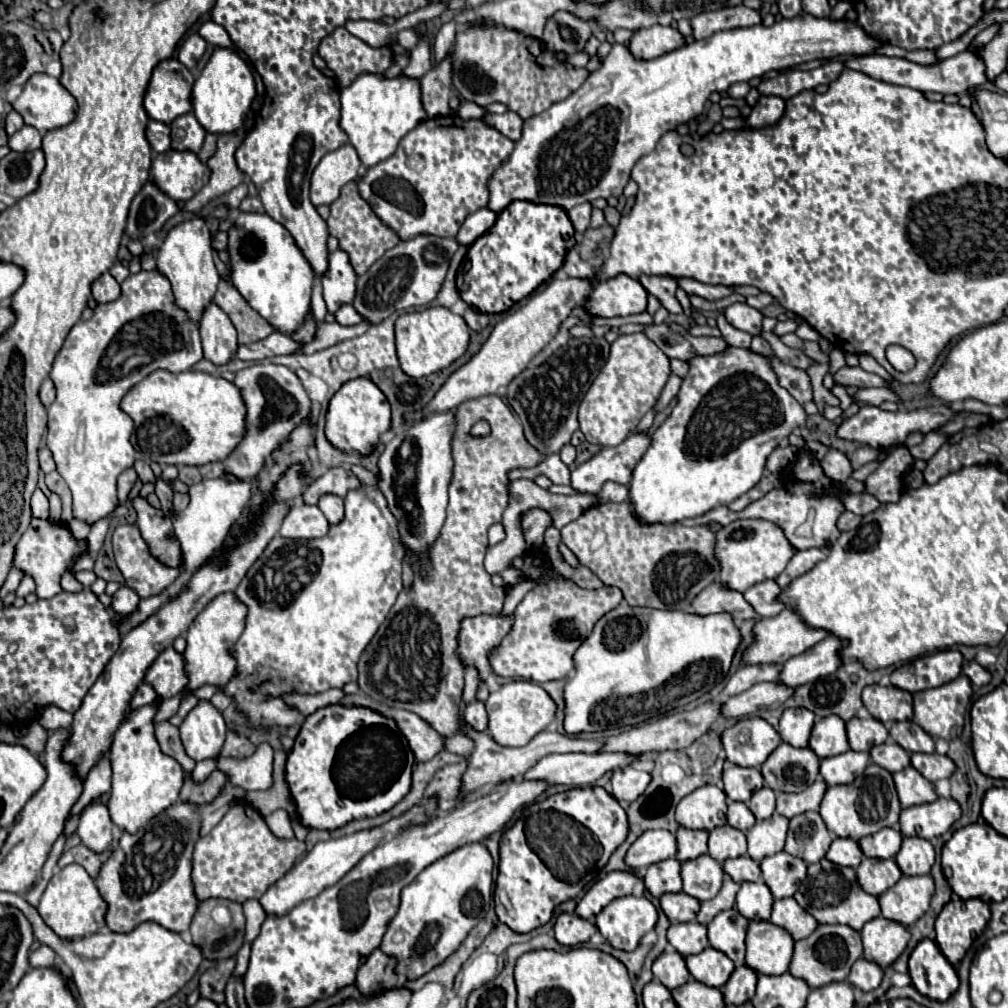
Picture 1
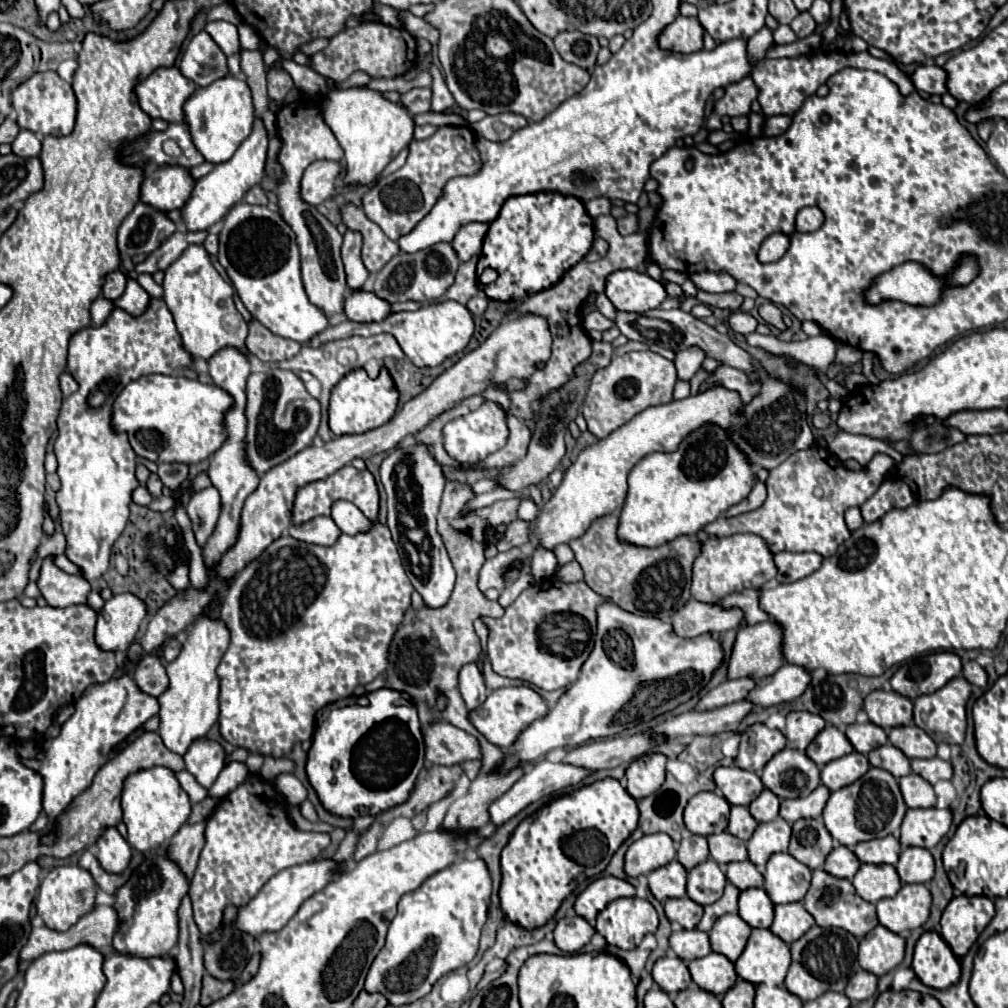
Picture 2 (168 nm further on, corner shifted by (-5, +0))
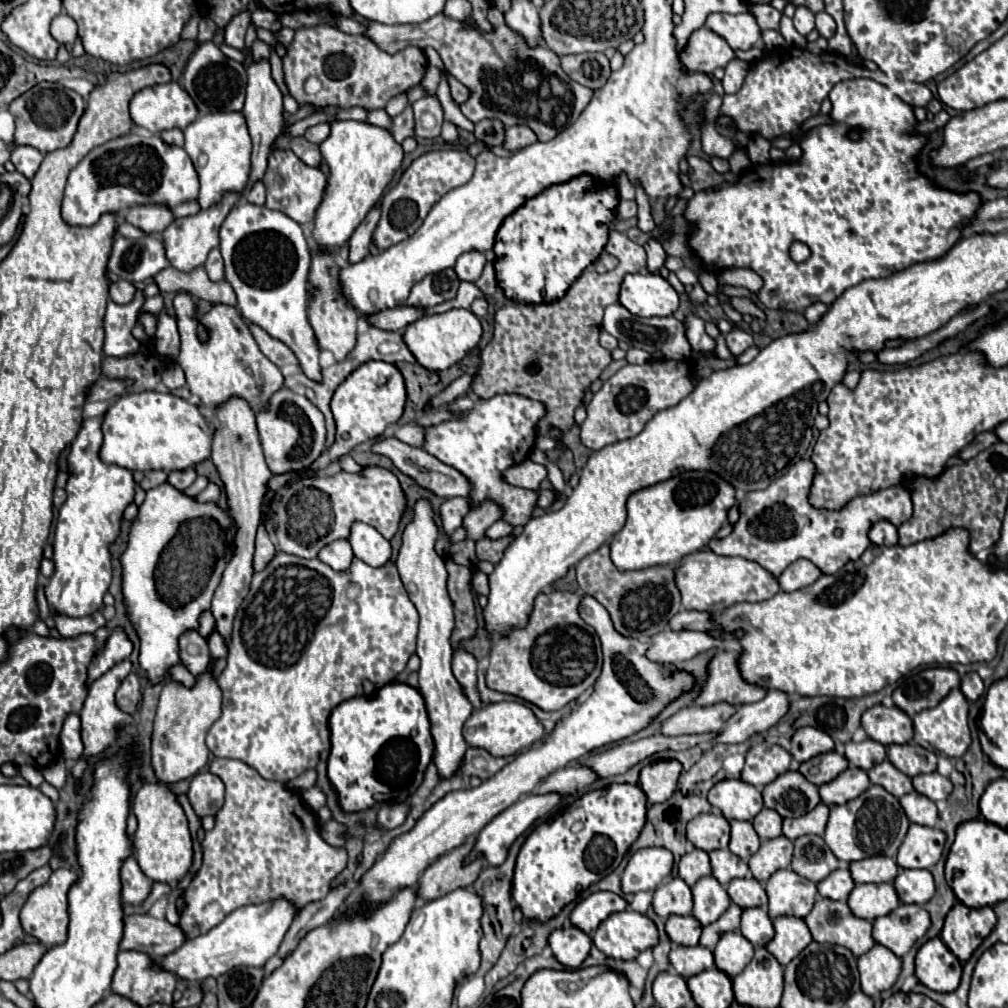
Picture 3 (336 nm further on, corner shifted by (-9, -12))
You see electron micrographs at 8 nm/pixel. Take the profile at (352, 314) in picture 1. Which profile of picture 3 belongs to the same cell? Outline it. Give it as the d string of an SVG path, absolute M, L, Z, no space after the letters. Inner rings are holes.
M398 306L394 310L382 310L368 318L370 324L382 328L382 330L404 330L408 324L416 322L424 316L424 310L414 306Z

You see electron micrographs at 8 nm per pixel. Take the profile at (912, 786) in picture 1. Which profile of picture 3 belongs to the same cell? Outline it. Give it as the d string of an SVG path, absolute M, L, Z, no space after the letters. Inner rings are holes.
M908 792L900 798L900 804L912 824L920 826L934 826L938 822L938 810L932 800L918 792Z

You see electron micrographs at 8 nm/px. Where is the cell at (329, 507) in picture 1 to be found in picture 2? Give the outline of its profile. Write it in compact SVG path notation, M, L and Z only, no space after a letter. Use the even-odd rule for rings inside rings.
M338 500L332 506L332 520L344 534L350 534L350 536L358 532L366 532L370 528L370 520L352 502L346 502L346 500Z

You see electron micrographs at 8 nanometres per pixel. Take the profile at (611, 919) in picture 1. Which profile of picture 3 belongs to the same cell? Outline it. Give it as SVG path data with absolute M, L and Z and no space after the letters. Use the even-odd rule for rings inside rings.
M634 910L610 914L594 932L594 946L608 958L634 960L646 948L658 944L658 930L654 922Z

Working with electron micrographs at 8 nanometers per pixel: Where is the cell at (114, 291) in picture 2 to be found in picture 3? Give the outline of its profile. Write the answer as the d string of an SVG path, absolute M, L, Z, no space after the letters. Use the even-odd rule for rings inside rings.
M118 280L118 282L110 284L110 298L116 304L130 304L134 294L136 294L136 288L126 280Z

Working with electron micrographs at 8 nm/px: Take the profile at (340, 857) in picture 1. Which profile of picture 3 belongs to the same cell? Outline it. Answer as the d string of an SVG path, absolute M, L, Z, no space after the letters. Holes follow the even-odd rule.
M282 898L274 902L242 906L234 910L230 916L226 916L224 922L214 926L214 930L208 930L198 938L186 940L178 950L162 956L160 960L154 960L154 966L172 972L174 976L186 982L202 982L206 978L218 978L226 974L226 970L232 970L236 966L262 968L268 962L268 958L272 958L278 952L278 946L286 930L290 928L290 922L296 918L294 914L296 908Z

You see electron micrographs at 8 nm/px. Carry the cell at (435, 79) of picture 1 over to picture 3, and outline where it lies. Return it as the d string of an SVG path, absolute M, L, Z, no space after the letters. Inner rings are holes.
M406 106L406 110L402 114L398 114L396 118L392 118L392 126L388 128L392 138L402 144L408 136L414 136L414 114L412 114L412 106Z

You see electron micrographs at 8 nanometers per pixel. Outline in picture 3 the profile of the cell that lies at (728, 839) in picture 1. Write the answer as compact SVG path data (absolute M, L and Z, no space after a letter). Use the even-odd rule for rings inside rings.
M712 850L712 852L708 852L708 856L710 856L710 864L712 864L712 874L724 888L734 878L750 876L748 864L742 858L734 856L730 850Z

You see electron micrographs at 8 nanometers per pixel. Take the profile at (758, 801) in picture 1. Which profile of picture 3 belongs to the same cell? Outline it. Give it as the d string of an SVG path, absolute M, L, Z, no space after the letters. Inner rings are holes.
M762 808L752 820L752 826L760 836L760 840L778 838L782 834L782 818L776 810L770 810L770 808Z

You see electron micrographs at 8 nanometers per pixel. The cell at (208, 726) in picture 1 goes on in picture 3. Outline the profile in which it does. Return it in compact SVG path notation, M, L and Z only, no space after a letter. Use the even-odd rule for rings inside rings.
M208 770L198 772L190 782L188 800L194 808L194 812L198 814L198 818L218 814L218 810L222 808L222 802L224 802L222 780L214 774L210 774Z

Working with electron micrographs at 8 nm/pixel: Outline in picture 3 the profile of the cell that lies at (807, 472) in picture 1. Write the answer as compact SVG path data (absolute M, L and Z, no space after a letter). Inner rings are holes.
M798 460L782 478L776 478L768 488L748 492L740 504L740 520L734 530L718 540L714 538L708 546L720 556L740 556L758 562L774 578L778 578L786 566L798 558L806 558L820 568L822 574L838 572L846 562L858 560L870 546L868 532L872 524L888 520L894 526L906 522L912 514L912 500L904 488L886 488L870 496L858 496L848 502L840 512L818 510L810 506L808 492L814 478L814 464L810 460Z

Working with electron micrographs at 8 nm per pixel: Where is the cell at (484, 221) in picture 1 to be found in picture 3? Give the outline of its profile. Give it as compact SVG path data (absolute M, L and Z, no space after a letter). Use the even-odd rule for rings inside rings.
M466 252L458 258L454 272L458 274L460 280L476 282L484 270L484 264L486 264L486 256L482 252Z

